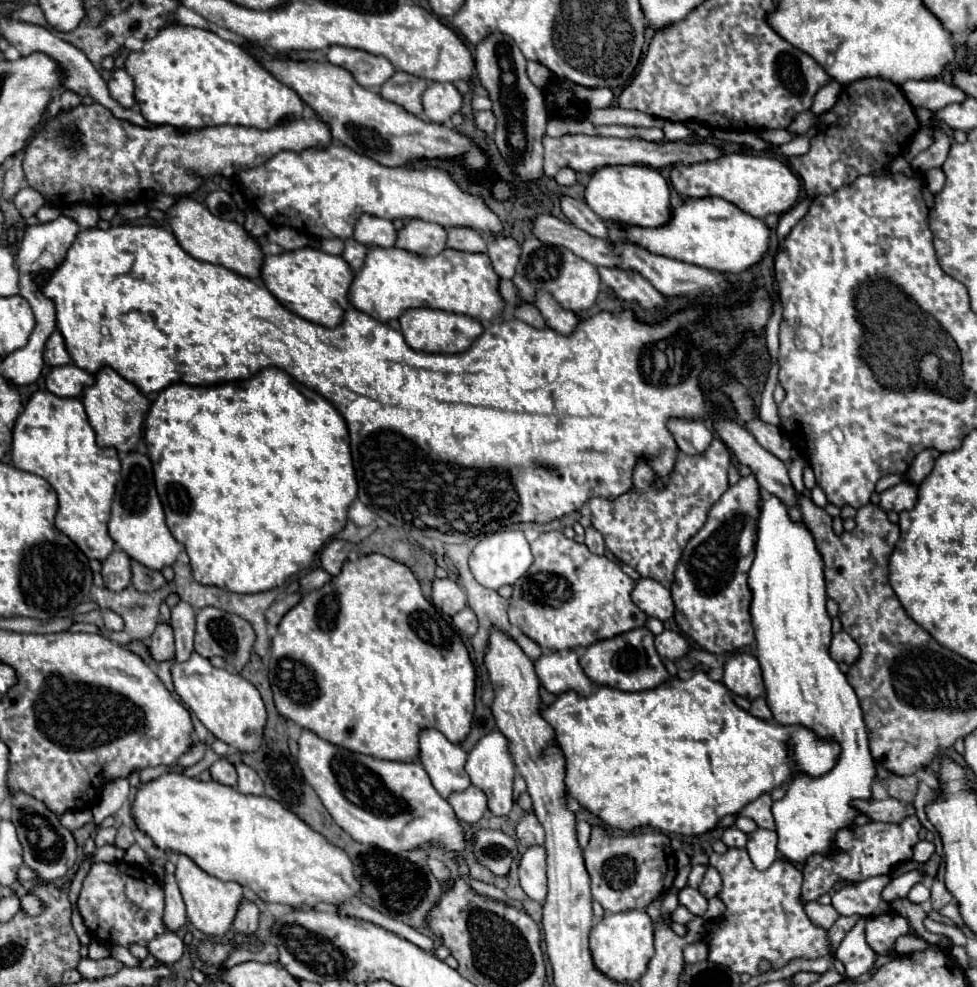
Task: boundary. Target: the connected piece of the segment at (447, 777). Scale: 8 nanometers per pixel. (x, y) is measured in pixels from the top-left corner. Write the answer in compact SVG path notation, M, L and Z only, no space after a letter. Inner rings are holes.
M423 728L419 732L419 762L443 798L471 786L465 772L465 758L467 752L459 744L449 742L439 730Z

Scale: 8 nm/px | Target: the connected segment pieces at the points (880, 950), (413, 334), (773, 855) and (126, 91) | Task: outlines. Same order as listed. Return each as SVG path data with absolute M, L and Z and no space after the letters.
M887 912L875 918L867 918L865 934L867 934L867 944L881 956L889 954L895 948L899 936L915 936L911 932L909 920L897 912Z
M415 308L415 310L407 310L401 318L401 332L405 336L405 342L413 348L413 350L421 350L421 352L433 352L433 354L459 354L465 352L481 334L483 334L483 326L463 314L451 314L451 312L443 312L443 310L431 310L431 308Z
M757 828L747 834L747 854L757 870L767 870L777 860L777 834L773 830Z
M113 70L113 76L107 82L107 86L109 86L111 98L117 100L123 108L135 108L133 78L125 70Z

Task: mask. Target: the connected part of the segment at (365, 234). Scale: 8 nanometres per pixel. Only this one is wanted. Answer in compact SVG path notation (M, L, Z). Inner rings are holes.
M363 214L357 224L355 224L355 232L353 238L365 246L381 246L381 248L389 248L395 244L395 226L391 220L385 218L377 218L371 214Z

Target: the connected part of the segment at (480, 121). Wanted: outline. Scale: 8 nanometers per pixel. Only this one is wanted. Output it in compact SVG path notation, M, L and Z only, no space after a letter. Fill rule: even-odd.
M491 110L489 112L475 112L475 120L477 120L477 126L481 130L485 130L487 134L493 134L495 132L497 118L495 118L495 114Z

